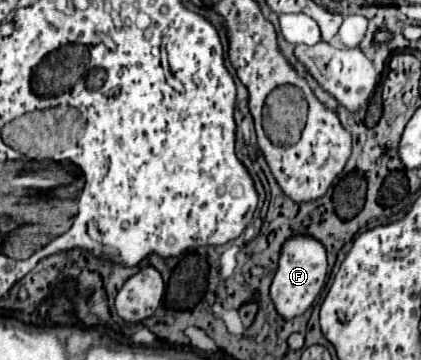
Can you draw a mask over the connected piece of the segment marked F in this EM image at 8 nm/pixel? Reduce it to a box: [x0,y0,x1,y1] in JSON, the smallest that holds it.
[270,236,326,320]

